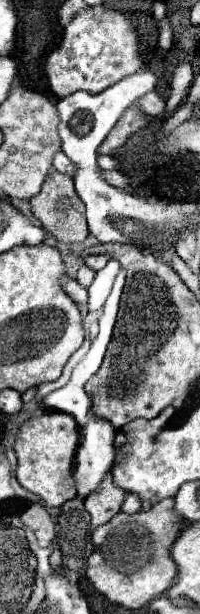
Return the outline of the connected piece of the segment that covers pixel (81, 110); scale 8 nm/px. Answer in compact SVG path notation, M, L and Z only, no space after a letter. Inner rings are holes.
M141 70L141 72L135 72L135 74L119 80L115 86L109 86L101 94L73 92L73 94L69 94L69 96L65 96L57 102L57 110L59 110L59 118L61 118L59 136L61 136L61 142L63 142L63 152L79 168L73 180L76 193L83 196L83 200L99 200L99 202L101 200L103 202L113 200L113 198L109 198L109 194L113 194L113 196L133 196L125 190L109 186L99 176L99 166L97 166L95 158L97 158L97 148L105 140L109 130L117 124L117 120L123 116L123 112L135 100L139 100L139 86L155 86L155 80L157 80L157 76L151 70Z

